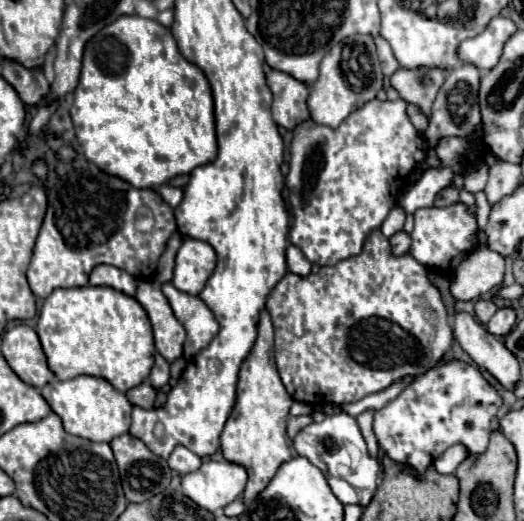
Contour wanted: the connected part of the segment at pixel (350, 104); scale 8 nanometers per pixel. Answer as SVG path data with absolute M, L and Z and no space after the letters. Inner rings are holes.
M338 43L334 45L330 51L324 55L322 63L320 63L320 77L318 81L312 85L312 91L310 91L310 97L308 97L308 107L310 107L310 113L312 113L312 119L320 125L328 125L328 127L338 127L354 109L360 109L366 101L374 99L378 89L382 87L382 75L378 71L378 67L372 71L372 83L366 85L364 89L360 91L354 91L350 89L350 85L346 85L346 77L342 75L340 71L340 57L342 57L342 47L344 43Z

